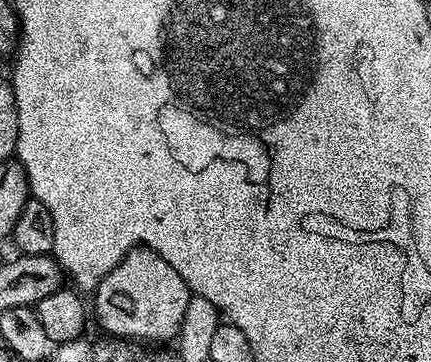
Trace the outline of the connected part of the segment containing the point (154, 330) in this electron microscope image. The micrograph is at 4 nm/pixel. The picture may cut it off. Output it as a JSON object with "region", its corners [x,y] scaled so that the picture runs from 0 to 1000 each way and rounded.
{"region":[[[334,677],[309,682],[295,702],[283,704],[276,732],[248,754],[248,765],[234,771],[211,826],[211,848],[225,856],[225,881],[246,917],[246,928],[274,939],[325,942],[336,953],[383,953],[390,936],[408,939],[427,892],[429,867],[436,859],[443,796],[425,765],[415,765],[408,735],[383,721],[369,699],[350,682]]]}

